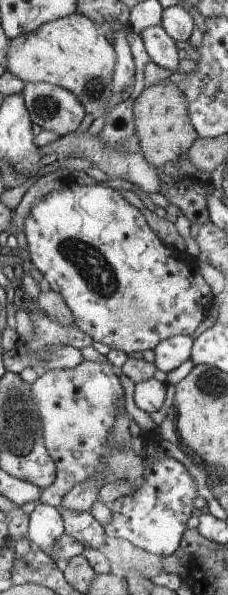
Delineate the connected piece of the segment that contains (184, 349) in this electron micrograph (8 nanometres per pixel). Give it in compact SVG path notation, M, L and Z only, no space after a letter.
M180 334L160 341L153 349L155 355L153 364L164 373L174 371L184 361L190 359L192 344L192 337L186 334Z

